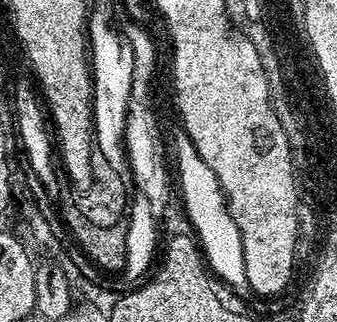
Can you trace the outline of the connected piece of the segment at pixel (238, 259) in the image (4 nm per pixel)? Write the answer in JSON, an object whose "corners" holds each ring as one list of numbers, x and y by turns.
{"corners":[[181,127,172,132,171,138,175,143,177,153,177,175,185,211,198,237,197,241,204,254,204,260,212,274,221,277,230,289,239,297,245,299,252,296,248,275,245,270,245,259,241,247,240,231,228,210,223,188,217,183,217,175,210,170,209,165,197,154,188,133]]}

